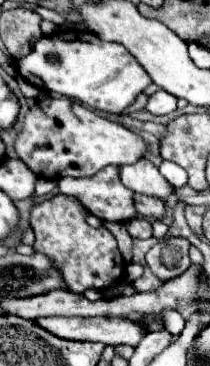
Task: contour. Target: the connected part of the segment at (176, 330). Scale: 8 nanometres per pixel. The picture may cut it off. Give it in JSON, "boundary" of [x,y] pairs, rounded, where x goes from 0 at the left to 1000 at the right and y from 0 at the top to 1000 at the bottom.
{"boundary":[[[786,844],[771,852],[786,896],[824,915],[814,940],[852,921],[881,891],[881,874],[833,844]]]}

